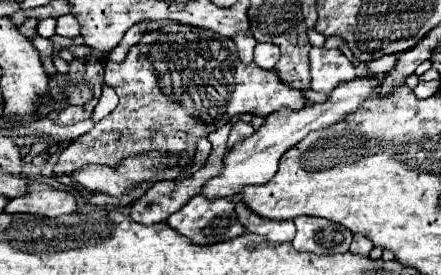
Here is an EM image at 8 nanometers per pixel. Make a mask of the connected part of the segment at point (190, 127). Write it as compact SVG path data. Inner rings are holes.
M167 26L157 32L143 34L141 42L135 44L121 64L105 64L105 84L111 86L117 96L117 108L97 122L93 130L71 142L59 156L53 176L63 186L77 190L91 206L127 206L140 198L153 183L176 180L178 169L169 169L154 176L145 184L139 184L125 196L116 198L107 194L93 194L73 182L73 172L87 166L111 166L117 168L125 156L137 156L151 150L167 154L179 154L183 166L195 154L199 138L211 134L235 114L253 114L267 118L269 114L291 108L301 110L311 102L297 88L285 84L275 70L259 68L255 62L243 64L237 56L235 42L223 38L211 30L193 26Z

